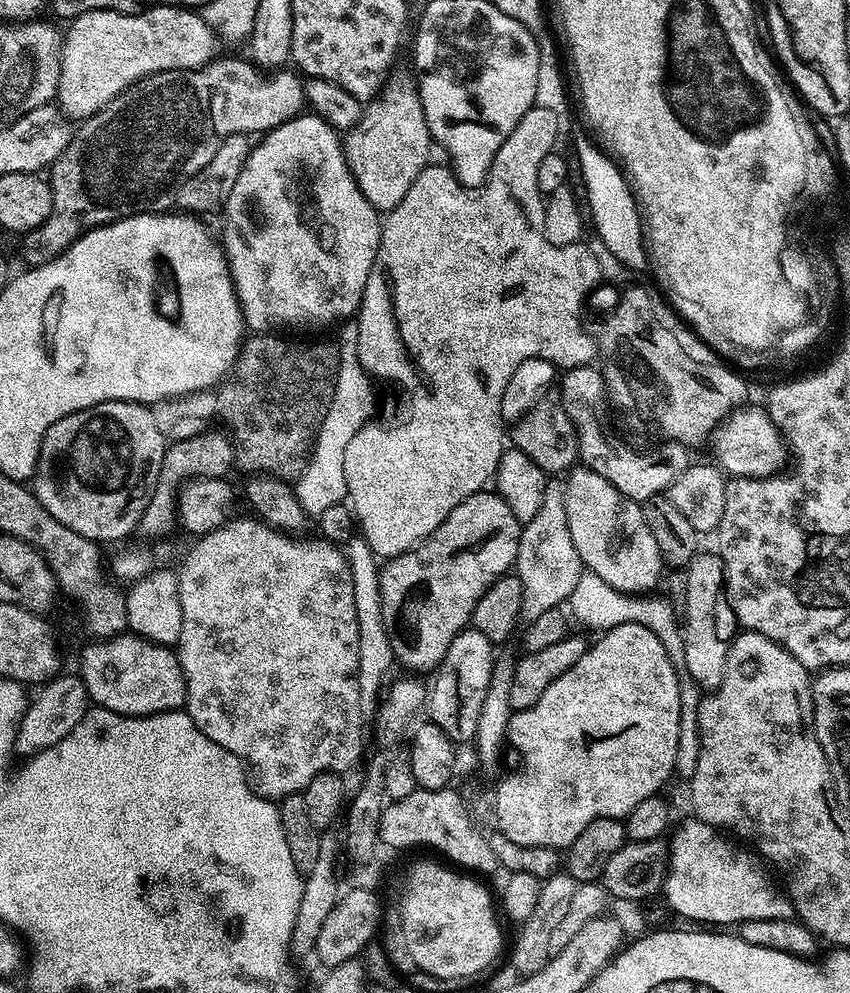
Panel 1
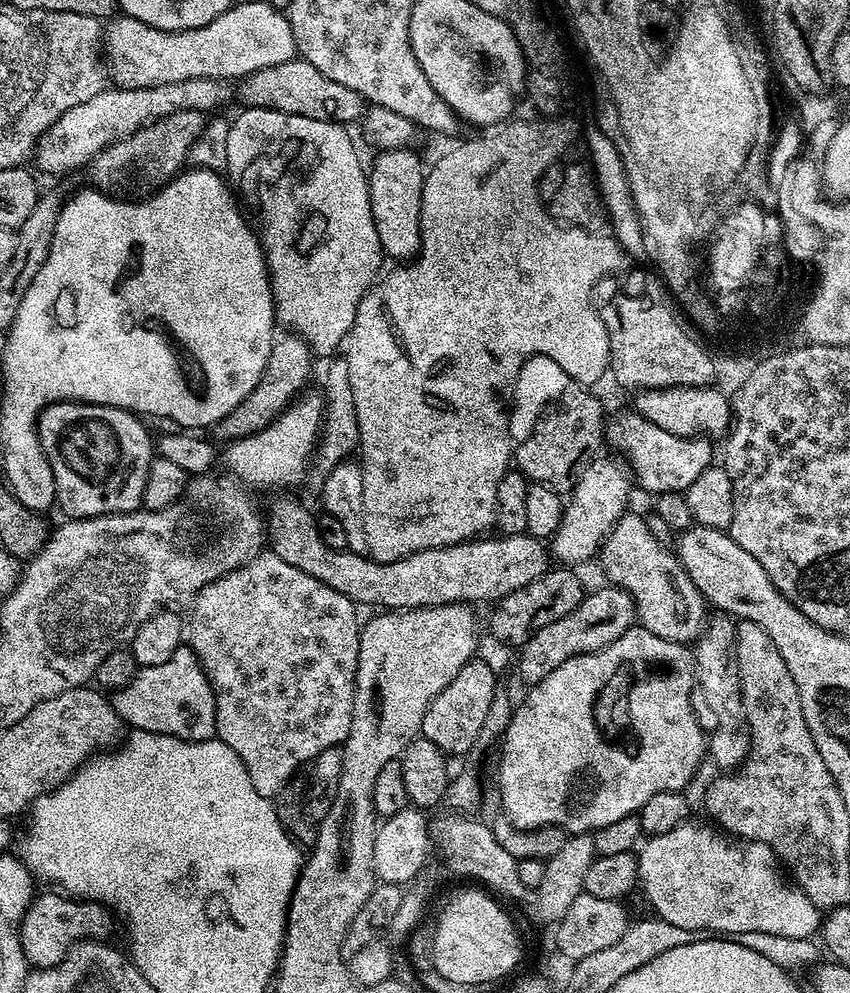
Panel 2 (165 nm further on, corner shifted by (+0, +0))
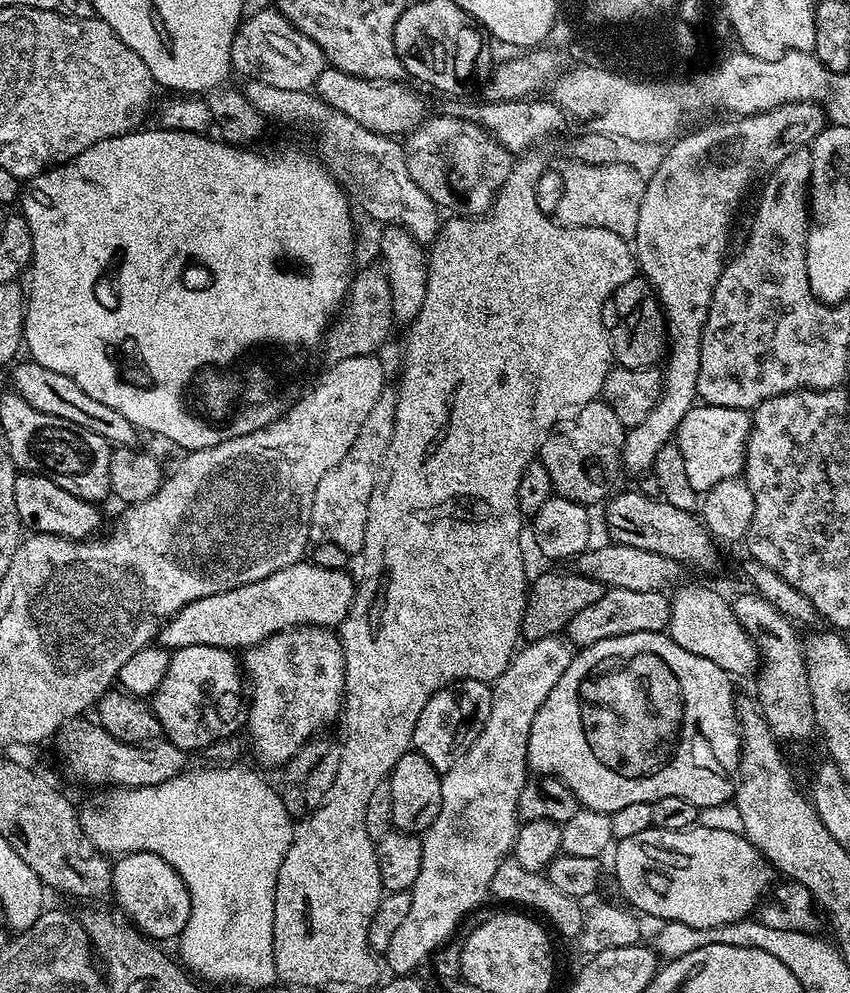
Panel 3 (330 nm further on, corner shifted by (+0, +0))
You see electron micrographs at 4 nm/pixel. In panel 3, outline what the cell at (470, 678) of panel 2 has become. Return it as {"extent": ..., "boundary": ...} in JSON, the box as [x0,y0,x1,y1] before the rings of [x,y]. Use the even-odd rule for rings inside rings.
{"extent":[412,680,492,774],"boundary":[[[457,680],[455,684],[447,684],[438,690],[422,706],[422,714],[418,714],[418,722],[414,726],[412,748],[434,766],[441,774],[450,771],[454,762],[474,746],[474,738],[482,734],[486,726],[486,718],[490,718],[490,702],[492,689],[483,680]]]}

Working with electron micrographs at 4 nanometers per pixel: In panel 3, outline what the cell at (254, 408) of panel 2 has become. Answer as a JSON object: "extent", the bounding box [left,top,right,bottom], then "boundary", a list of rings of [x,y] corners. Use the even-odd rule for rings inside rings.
{"extent":[322,263,394,364],"boundary":[[[379,263],[355,273],[348,287],[348,295],[338,315],[329,323],[322,341],[322,353],[328,364],[337,364],[346,358],[358,358],[379,353],[394,329],[390,282]]]}

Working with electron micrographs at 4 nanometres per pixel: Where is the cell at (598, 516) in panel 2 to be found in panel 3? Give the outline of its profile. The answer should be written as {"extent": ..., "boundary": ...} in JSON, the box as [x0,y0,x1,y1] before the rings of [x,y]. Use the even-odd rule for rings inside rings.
{"extent":[622,100,826,473],"boundary":[[[802,100],[798,104],[779,104],[777,108],[766,110],[757,116],[747,117],[748,124],[748,157],[736,160],[723,168],[720,164],[708,161],[708,148],[715,144],[724,144],[739,134],[740,128],[728,118],[716,118],[687,134],[681,135],[667,149],[664,161],[656,168],[656,173],[647,177],[644,186],[642,206],[638,206],[638,230],[634,237],[634,255],[638,272],[655,292],[664,314],[664,331],[666,333],[666,363],[662,368],[660,400],[638,422],[638,426],[627,429],[624,433],[624,454],[622,464],[632,472],[647,473],[652,467],[654,458],[658,458],[658,450],[666,446],[675,437],[676,428],[686,418],[686,414],[697,403],[696,387],[698,386],[698,370],[702,362],[702,334],[710,314],[710,302],[714,298],[714,290],[718,286],[718,278],[726,263],[724,251],[728,248],[728,231],[732,228],[732,215],[748,188],[748,179],[763,164],[775,166],[782,162],[794,150],[811,145],[826,127],[824,109],[810,100]]]}

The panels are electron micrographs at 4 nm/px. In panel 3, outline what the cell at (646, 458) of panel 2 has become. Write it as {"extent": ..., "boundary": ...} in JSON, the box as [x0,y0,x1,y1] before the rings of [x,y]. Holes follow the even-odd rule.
{"extent":[674,402,752,494],"boundary":[[[700,402],[689,410],[686,418],[682,418],[676,428],[674,442],[682,450],[690,486],[694,486],[698,494],[709,492],[723,480],[737,479],[743,473],[751,429],[752,417],[746,408],[727,408]]]}

